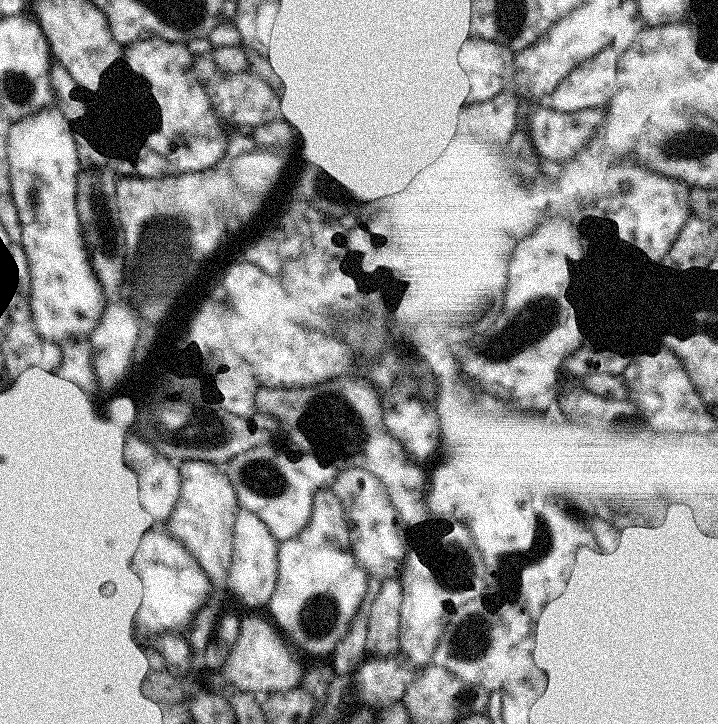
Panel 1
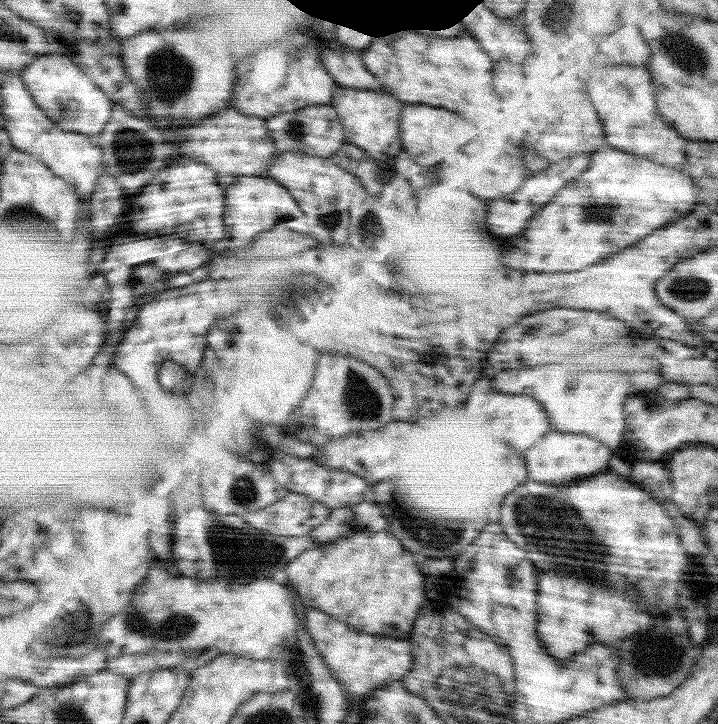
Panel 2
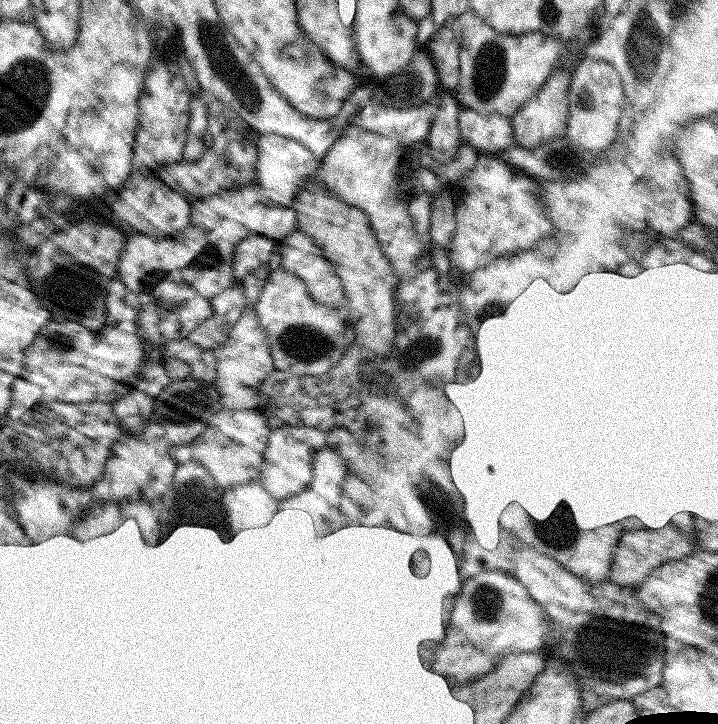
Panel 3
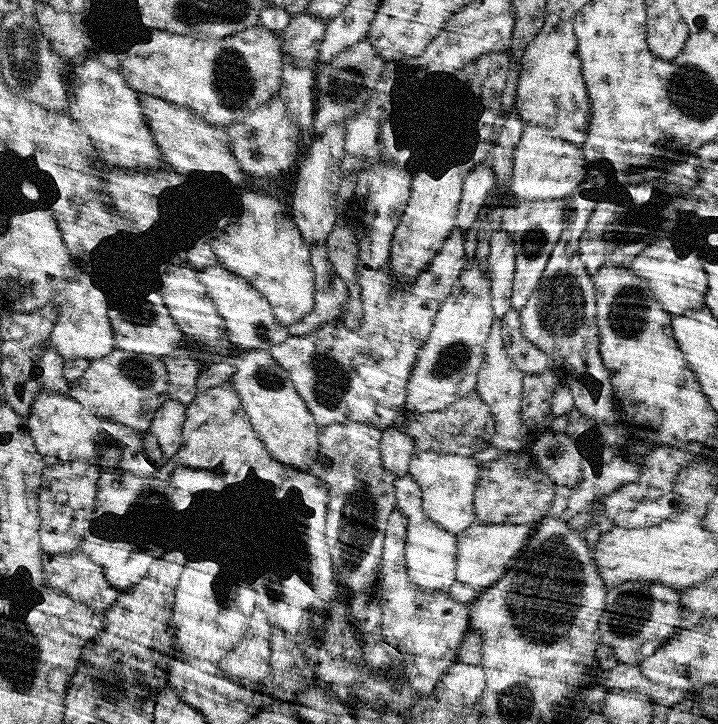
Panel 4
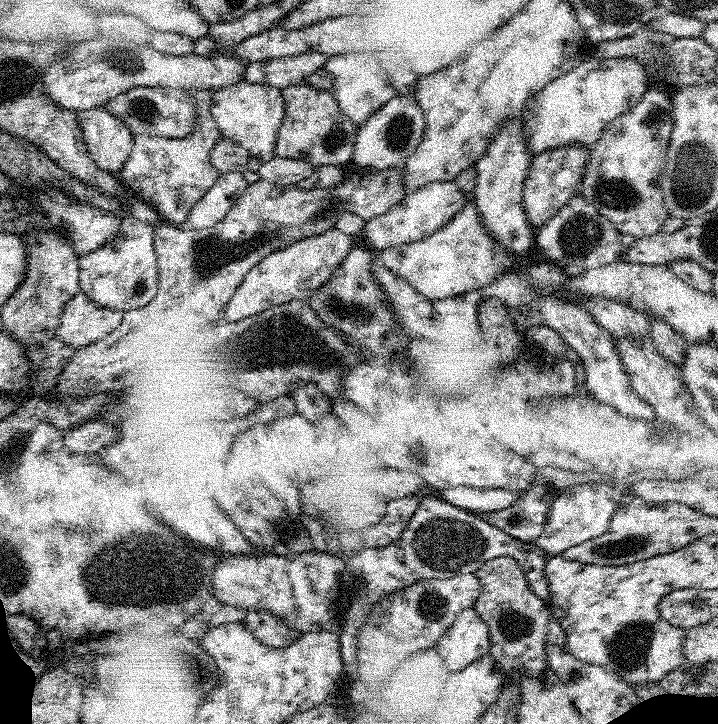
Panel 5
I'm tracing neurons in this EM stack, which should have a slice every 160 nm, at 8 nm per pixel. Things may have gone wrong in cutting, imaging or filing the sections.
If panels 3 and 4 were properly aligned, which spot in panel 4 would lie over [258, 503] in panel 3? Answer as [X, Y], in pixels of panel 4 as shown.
[472, 541]

